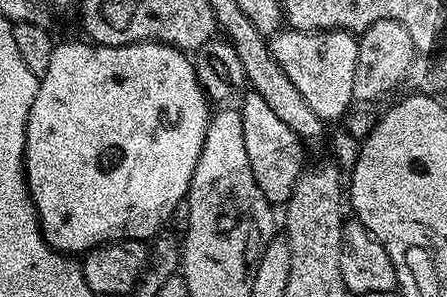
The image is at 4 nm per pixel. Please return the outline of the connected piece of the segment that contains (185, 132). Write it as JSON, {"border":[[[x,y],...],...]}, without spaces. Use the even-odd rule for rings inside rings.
{"border":[[[84,39],[79,40],[80,41],[68,41],[65,45],[57,44],[50,55],[50,67],[46,67],[46,71],[39,74],[40,86],[38,87],[38,95],[34,95],[34,107],[30,107],[30,115],[26,123],[26,147],[24,148],[24,176],[28,183],[28,193],[31,195],[32,202],[36,208],[36,218],[40,221],[40,230],[44,232],[44,242],[46,242],[51,249],[55,249],[57,253],[63,253],[65,255],[83,255],[90,249],[109,243],[119,243],[121,241],[147,242],[149,239],[155,238],[157,234],[163,230],[160,228],[171,219],[172,212],[174,212],[179,205],[181,208],[182,202],[185,200],[188,184],[192,182],[194,167],[198,163],[198,155],[202,155],[202,147],[206,139],[208,119],[210,116],[210,102],[204,93],[204,88],[198,83],[198,75],[196,74],[196,66],[193,58],[189,56],[185,50],[176,49],[173,45],[164,45],[161,41],[135,41],[129,45],[98,45],[89,43]]]}

